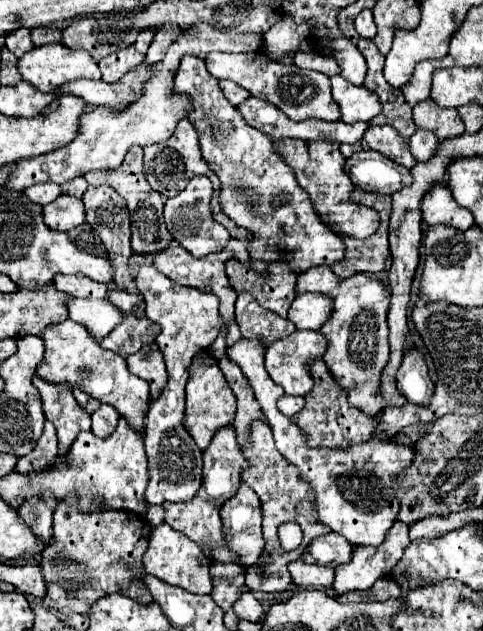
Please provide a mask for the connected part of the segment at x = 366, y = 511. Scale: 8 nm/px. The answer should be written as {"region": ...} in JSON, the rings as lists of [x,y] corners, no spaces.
{"region":[[[242,338],[240,342],[236,342],[236,346],[228,348],[226,354],[242,368],[244,376],[252,384],[256,400],[272,428],[278,452],[286,460],[290,460],[290,464],[294,464],[300,470],[302,480],[316,490],[318,522],[330,526],[354,546],[380,546],[384,542],[386,532],[396,522],[400,510],[400,500],[394,492],[394,480],[412,464],[414,450],[410,446],[400,446],[392,440],[368,440],[366,444],[356,444],[348,450],[310,448],[306,444],[306,434],[276,408],[276,400],[284,394],[284,390],[280,390],[280,386],[276,386],[270,374],[266,372],[264,350],[260,350],[256,342],[248,342],[246,338]]]}

